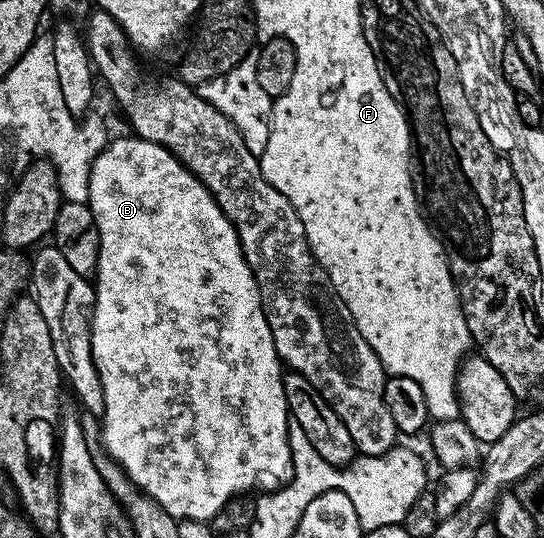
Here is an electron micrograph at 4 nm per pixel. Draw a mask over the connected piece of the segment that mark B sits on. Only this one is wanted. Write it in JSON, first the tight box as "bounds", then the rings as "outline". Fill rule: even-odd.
{"bounds":[87,137,292,521],"outline":[[[131,137],[132,139],[116,139],[113,138],[107,147],[100,150],[100,155],[92,162],[92,172],[88,178],[88,197],[87,205],[92,211],[94,217],[94,225],[98,229],[98,265],[94,276],[94,290],[96,299],[90,308],[90,345],[92,346],[92,356],[94,357],[94,365],[96,372],[100,378],[102,385],[102,401],[104,409],[102,412],[102,422],[100,423],[100,438],[102,440],[103,450],[113,459],[122,470],[128,474],[128,480],[133,485],[139,487],[145,495],[153,499],[156,504],[161,507],[167,515],[171,515],[173,519],[179,521],[182,519],[203,519],[211,521],[222,509],[222,505],[226,505],[226,501],[235,499],[238,495],[252,493],[252,490],[263,493],[274,491],[277,488],[288,484],[292,477],[292,459],[291,449],[288,444],[288,402],[286,401],[286,393],[284,392],[284,375],[282,374],[282,364],[280,357],[276,353],[274,345],[274,337],[270,333],[270,325],[266,321],[266,313],[262,305],[262,297],[258,293],[258,285],[254,273],[250,269],[250,265],[246,261],[246,257],[242,253],[242,245],[238,233],[234,229],[232,222],[226,217],[226,213],[222,213],[220,206],[214,201],[214,197],[202,185],[202,181],[198,181],[198,177],[188,170],[180,158],[174,153],[170,153],[162,145],[151,143],[139,137]]]}

